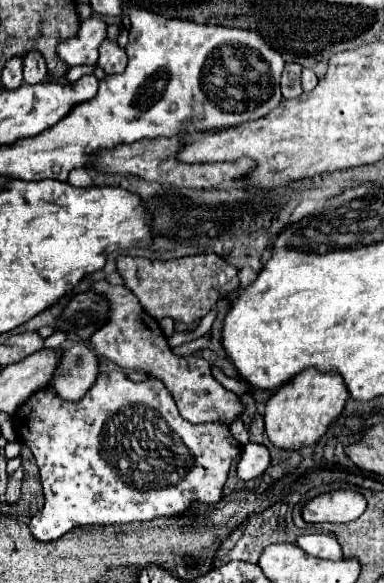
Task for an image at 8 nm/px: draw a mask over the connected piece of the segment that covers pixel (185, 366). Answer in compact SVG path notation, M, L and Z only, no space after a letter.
M95 281L91 283L91 289L101 295L109 303L111 317L105 327L97 329L91 335L93 349L103 355L105 359L117 363L125 371L143 371L151 377L157 377L165 383L165 387L175 397L175 403L179 407L179 413L189 423L225 423L231 425L235 419L243 415L243 403L233 393L227 391L215 377L211 375L211 365L195 355L179 357L171 351L171 347L165 343L165 335L151 315L147 315L139 303L139 299L125 287L125 285L111 285L107 281Z

